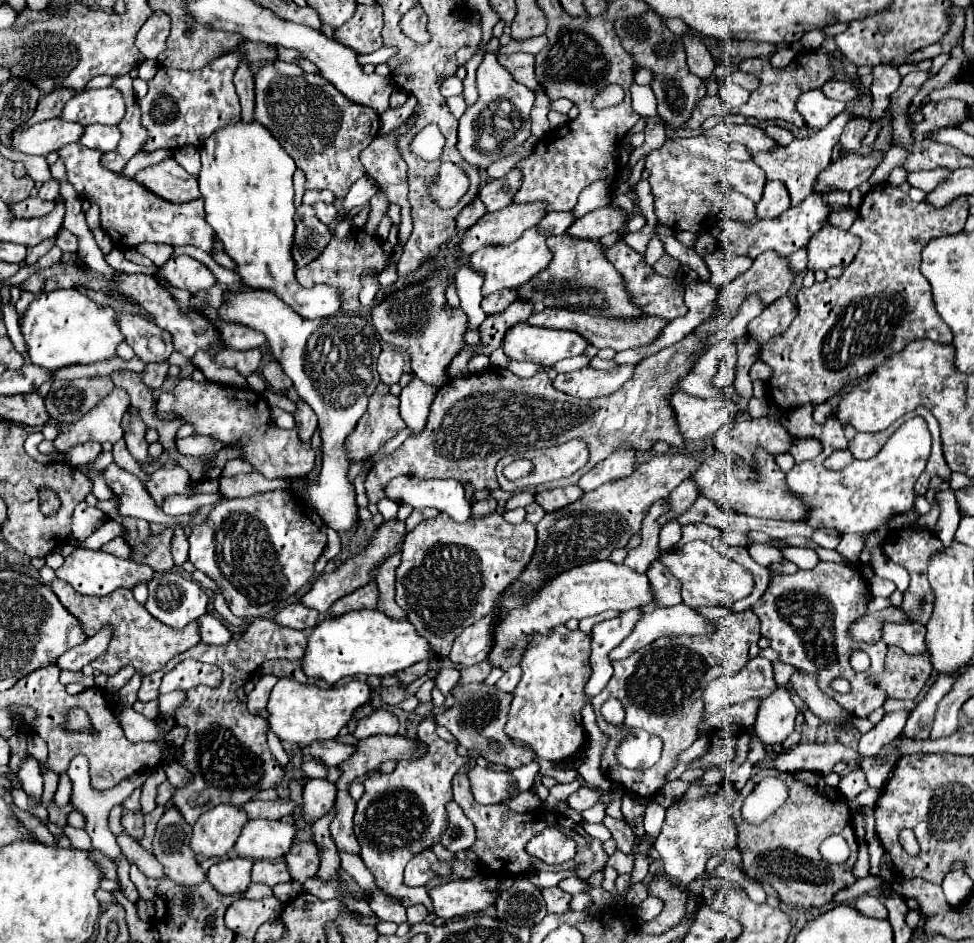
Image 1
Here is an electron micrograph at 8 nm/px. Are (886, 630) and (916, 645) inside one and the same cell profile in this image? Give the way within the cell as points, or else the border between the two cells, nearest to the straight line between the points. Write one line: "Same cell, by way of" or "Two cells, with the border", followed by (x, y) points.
Same cell, by way of (906, 634)

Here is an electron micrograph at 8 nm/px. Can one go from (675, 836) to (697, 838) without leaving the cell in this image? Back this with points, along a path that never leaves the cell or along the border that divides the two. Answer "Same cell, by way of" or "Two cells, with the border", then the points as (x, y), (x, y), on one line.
Same cell, by way of (686, 833)

